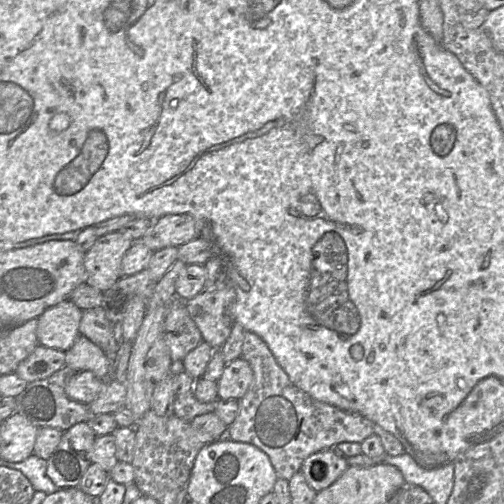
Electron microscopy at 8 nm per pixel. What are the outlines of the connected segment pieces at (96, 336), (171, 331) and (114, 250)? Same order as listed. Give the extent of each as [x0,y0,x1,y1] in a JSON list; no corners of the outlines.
[[79,307,120,361],[164,299,203,362],[84,231,133,292]]

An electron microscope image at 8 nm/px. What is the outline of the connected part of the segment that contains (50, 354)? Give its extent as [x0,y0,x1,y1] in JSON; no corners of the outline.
[15,345,65,382]

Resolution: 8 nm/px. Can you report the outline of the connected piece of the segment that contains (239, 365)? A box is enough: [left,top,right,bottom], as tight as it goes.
[217,357,253,400]

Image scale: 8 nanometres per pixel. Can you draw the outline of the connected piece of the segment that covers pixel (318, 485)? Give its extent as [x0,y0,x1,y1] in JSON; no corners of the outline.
[300,449,348,493]

